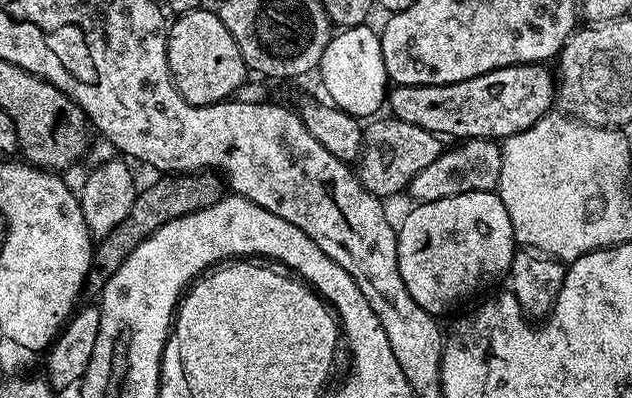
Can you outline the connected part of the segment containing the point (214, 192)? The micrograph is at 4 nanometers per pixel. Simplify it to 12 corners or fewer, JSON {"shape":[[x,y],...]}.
{"shape":[[210,170],[166,174],[95,243],[85,291],[100,294],[160,226],[220,202]]}

